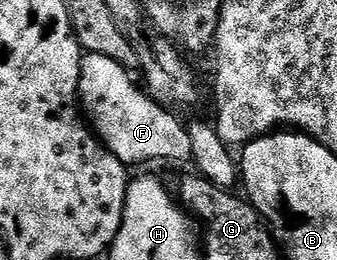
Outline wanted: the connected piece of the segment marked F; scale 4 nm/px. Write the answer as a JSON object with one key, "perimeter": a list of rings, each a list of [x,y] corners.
{"perimeter":[[[88,53],[82,57],[78,99],[96,135],[109,152],[115,154],[127,166],[165,158],[188,163],[192,159],[194,150],[188,127],[184,123],[181,124],[180,120],[170,113],[172,111],[168,107],[158,104],[146,91],[142,90],[139,84],[137,86],[132,78],[134,77],[130,71],[111,57],[97,53]]]}

